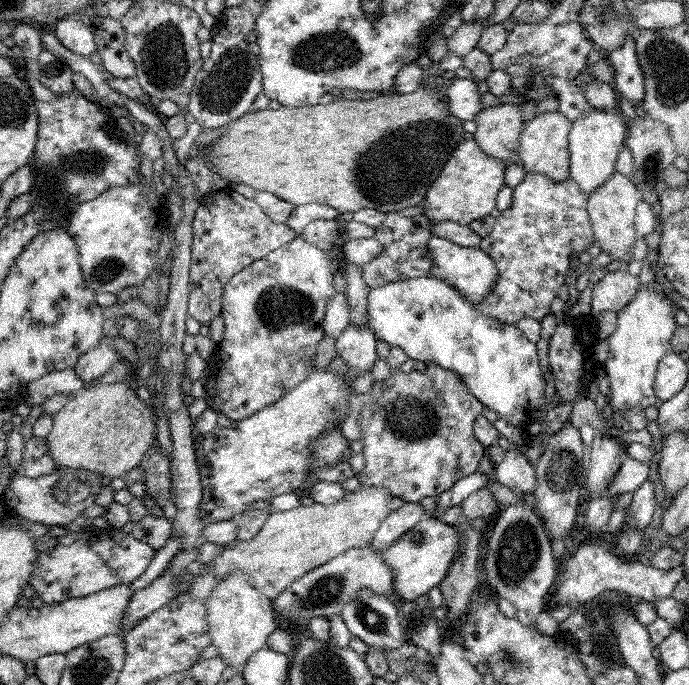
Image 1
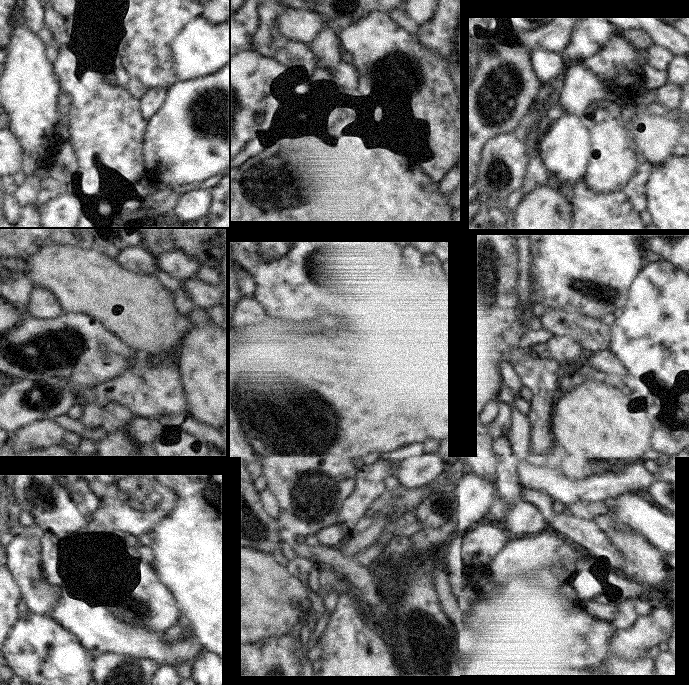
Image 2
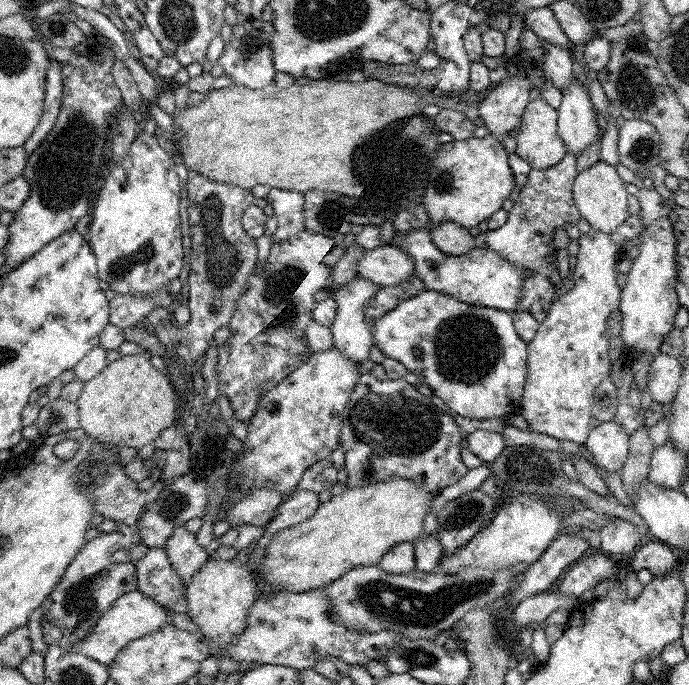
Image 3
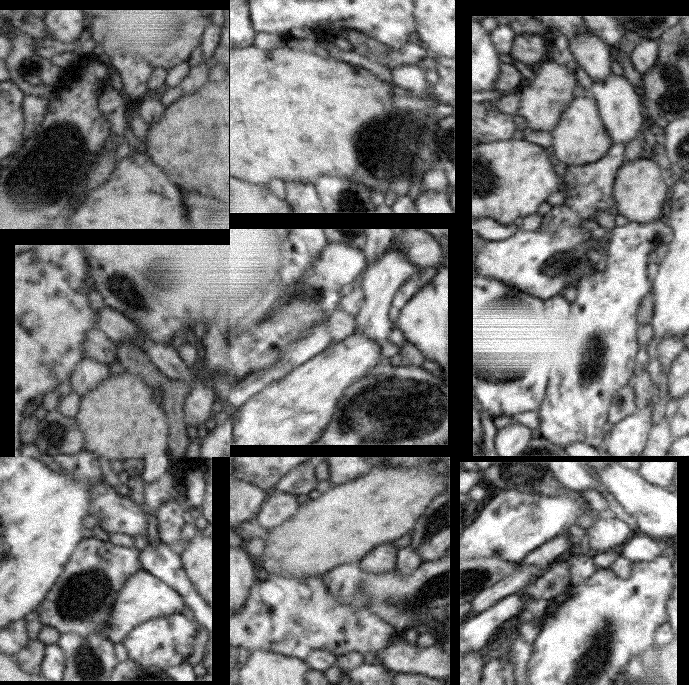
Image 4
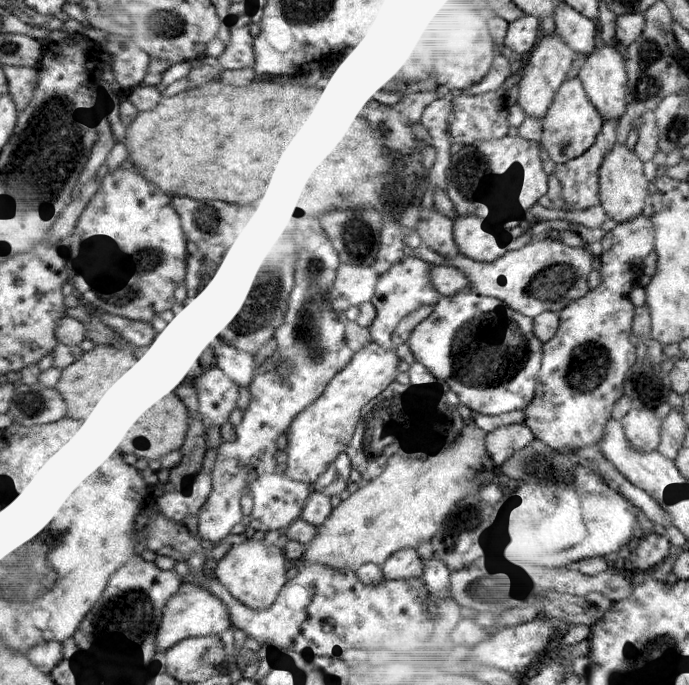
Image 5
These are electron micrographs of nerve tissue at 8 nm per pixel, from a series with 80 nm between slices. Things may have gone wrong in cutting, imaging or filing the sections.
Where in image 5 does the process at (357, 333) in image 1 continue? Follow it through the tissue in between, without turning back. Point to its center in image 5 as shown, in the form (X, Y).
(403, 288)

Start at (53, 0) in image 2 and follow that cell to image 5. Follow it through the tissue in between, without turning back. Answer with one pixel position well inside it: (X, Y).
(622, 189)

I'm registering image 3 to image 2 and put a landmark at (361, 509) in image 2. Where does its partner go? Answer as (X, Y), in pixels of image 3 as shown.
(135, 36)

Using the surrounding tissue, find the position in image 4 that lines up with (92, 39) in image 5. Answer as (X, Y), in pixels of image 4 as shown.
(107, 55)

